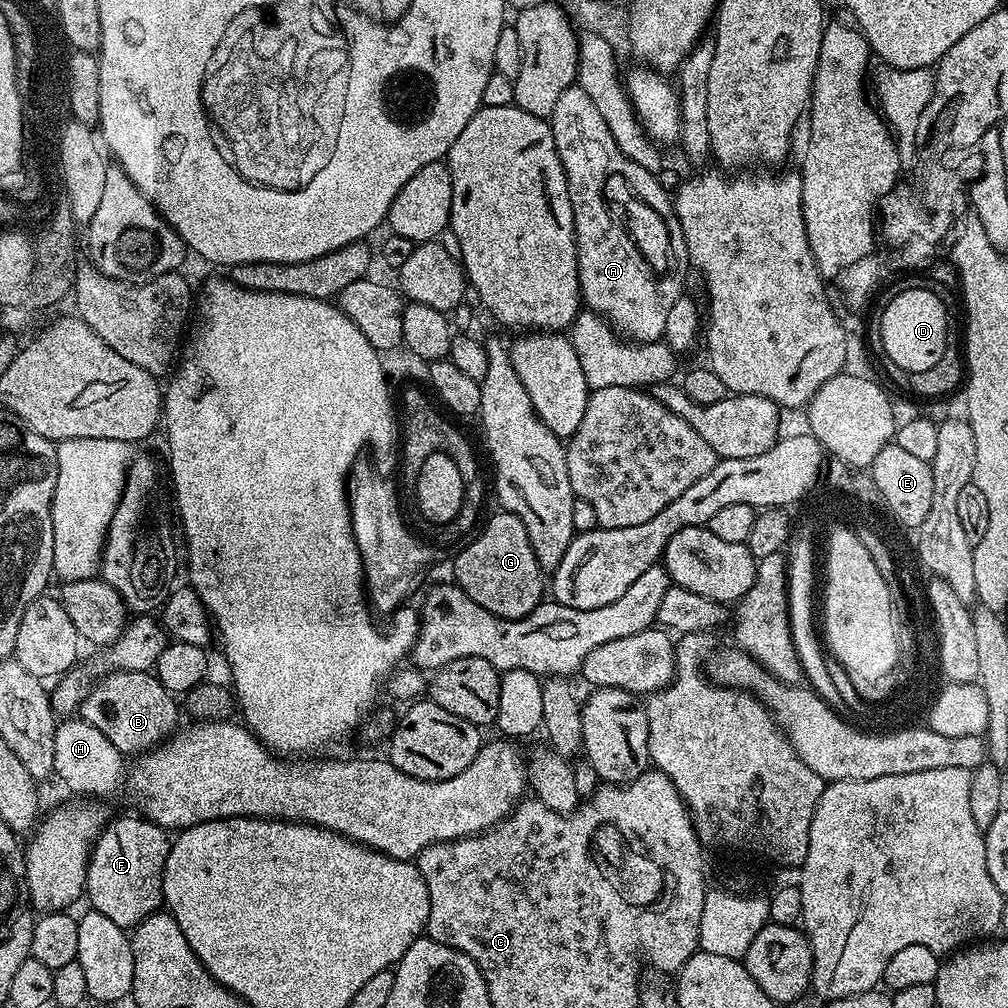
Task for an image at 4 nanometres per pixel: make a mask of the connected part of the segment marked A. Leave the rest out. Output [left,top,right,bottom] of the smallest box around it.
[550,86,684,342]

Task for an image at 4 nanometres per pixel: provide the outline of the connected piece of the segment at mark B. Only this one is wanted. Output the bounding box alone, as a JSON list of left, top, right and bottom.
[78,672,178,754]

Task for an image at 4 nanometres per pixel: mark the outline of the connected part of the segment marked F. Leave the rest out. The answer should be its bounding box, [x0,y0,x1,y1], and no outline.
[86,815,170,930]

